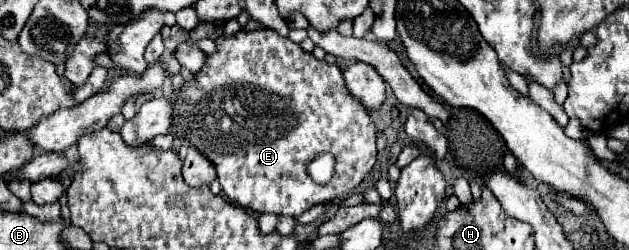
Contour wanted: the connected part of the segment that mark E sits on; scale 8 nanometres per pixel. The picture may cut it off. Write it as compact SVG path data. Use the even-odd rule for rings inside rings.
M258 28L250 32L240 30L234 36L218 36L216 50L218 52L206 58L202 70L194 74L194 80L184 82L182 94L174 98L170 134L192 144L214 164L222 192L230 198L230 202L254 212L298 218L316 204L326 204L348 196L370 174L376 162L374 122L364 106L346 94L348 90L344 90L344 78L336 64L316 60L290 38L284 38L270 28ZM208 102L214 102L216 108L212 116L202 112ZM218 112L220 116L222 112L230 116L230 128L218 128ZM322 152L332 154L336 160L334 176L324 186L316 184L308 176L308 164Z

